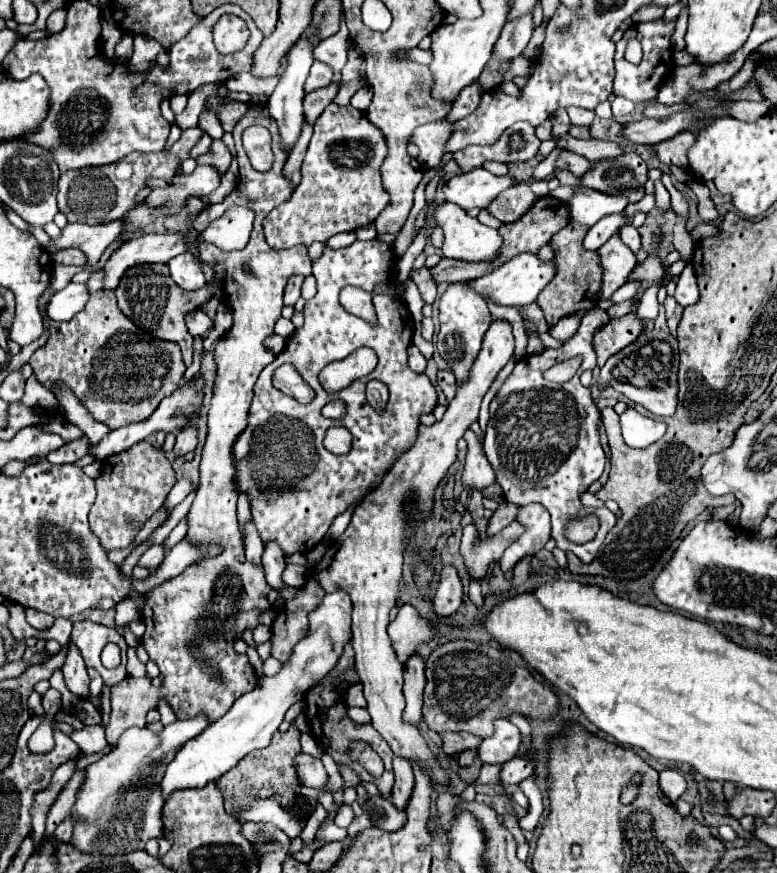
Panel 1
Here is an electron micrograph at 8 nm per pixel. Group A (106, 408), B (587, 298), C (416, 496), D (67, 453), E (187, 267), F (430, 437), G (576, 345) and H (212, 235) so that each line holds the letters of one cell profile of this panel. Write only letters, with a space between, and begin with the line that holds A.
A
B
C F
D
E
G
H

